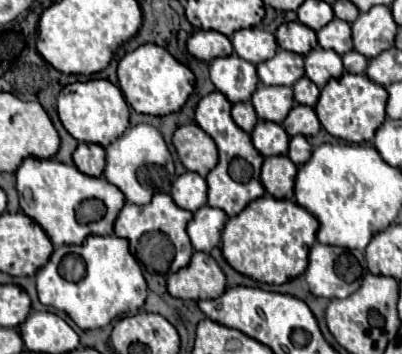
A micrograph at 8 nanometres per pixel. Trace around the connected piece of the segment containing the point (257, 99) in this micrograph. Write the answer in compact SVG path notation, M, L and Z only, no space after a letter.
M259 85L251 97L251 103L253 103L259 119L281 123L283 117L287 117L287 113L295 105L293 89L291 87Z

